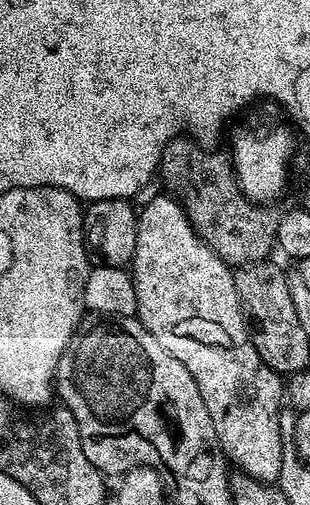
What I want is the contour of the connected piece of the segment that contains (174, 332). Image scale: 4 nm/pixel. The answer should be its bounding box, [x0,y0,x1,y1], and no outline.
[130,194,286,482]

